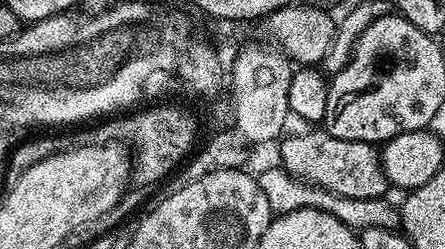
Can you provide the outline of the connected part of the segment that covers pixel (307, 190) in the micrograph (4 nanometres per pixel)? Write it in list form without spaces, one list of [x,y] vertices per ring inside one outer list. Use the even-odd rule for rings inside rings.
[[[274,166],[265,168],[257,176],[257,185],[263,190],[267,198],[267,206],[270,213],[282,216],[291,214],[291,210],[303,210],[304,208],[314,208],[323,210],[339,222],[343,222],[349,228],[360,230],[363,228],[392,228],[396,229],[399,224],[399,212],[396,207],[388,204],[388,199],[378,198],[343,198],[339,194],[331,194],[314,184],[308,184],[306,180],[300,180],[292,176],[286,168]]]

